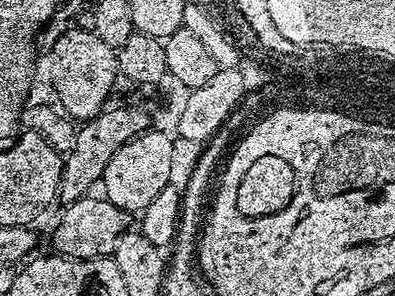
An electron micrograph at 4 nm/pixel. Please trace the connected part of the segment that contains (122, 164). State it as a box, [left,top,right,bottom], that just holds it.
[99,130,174,214]

